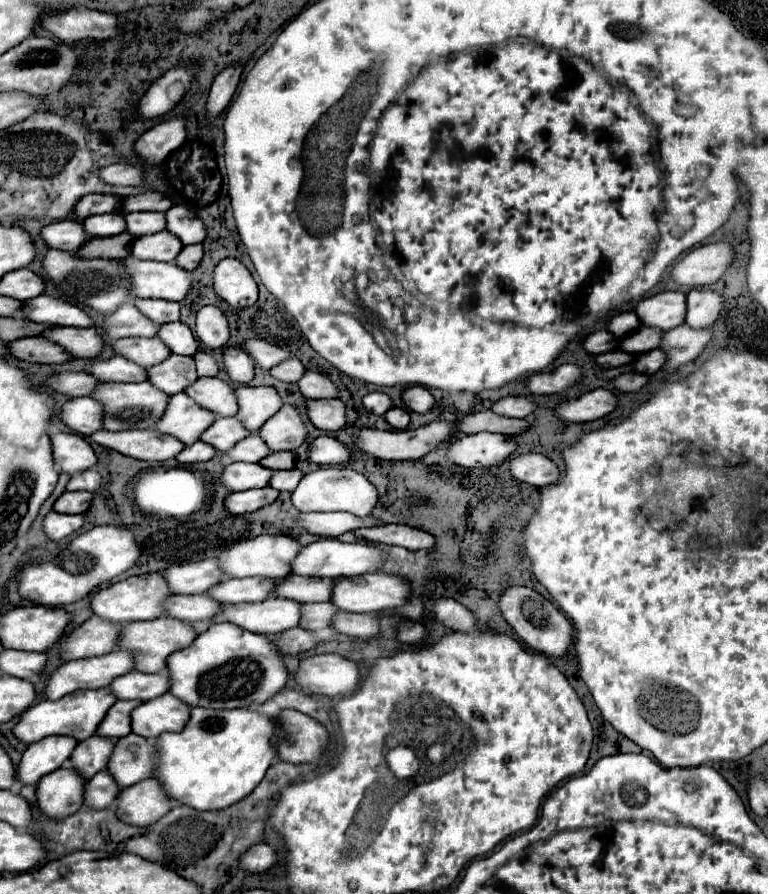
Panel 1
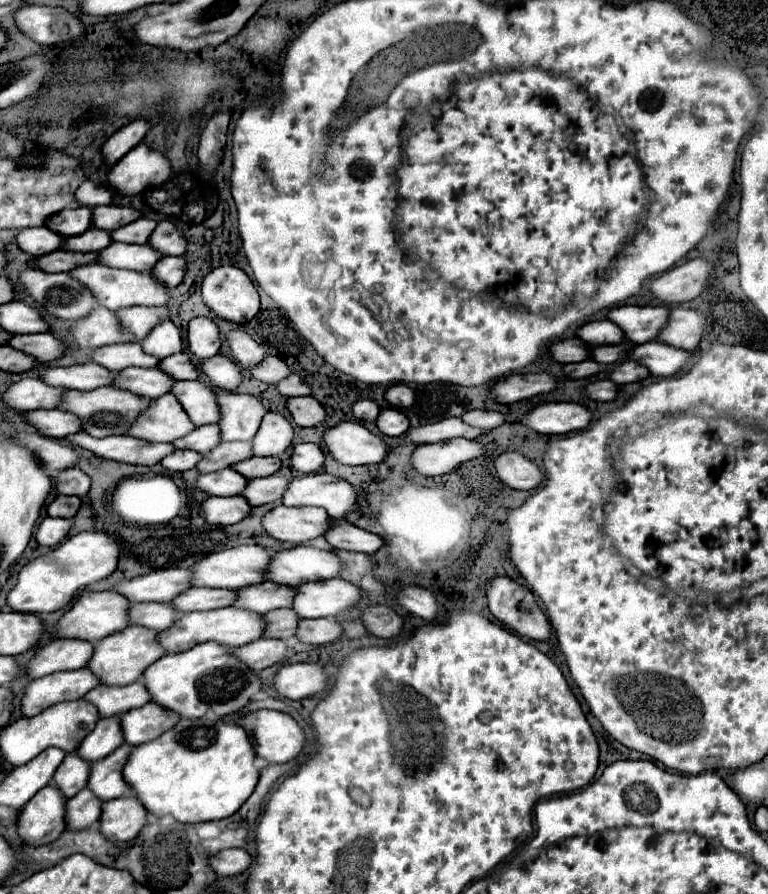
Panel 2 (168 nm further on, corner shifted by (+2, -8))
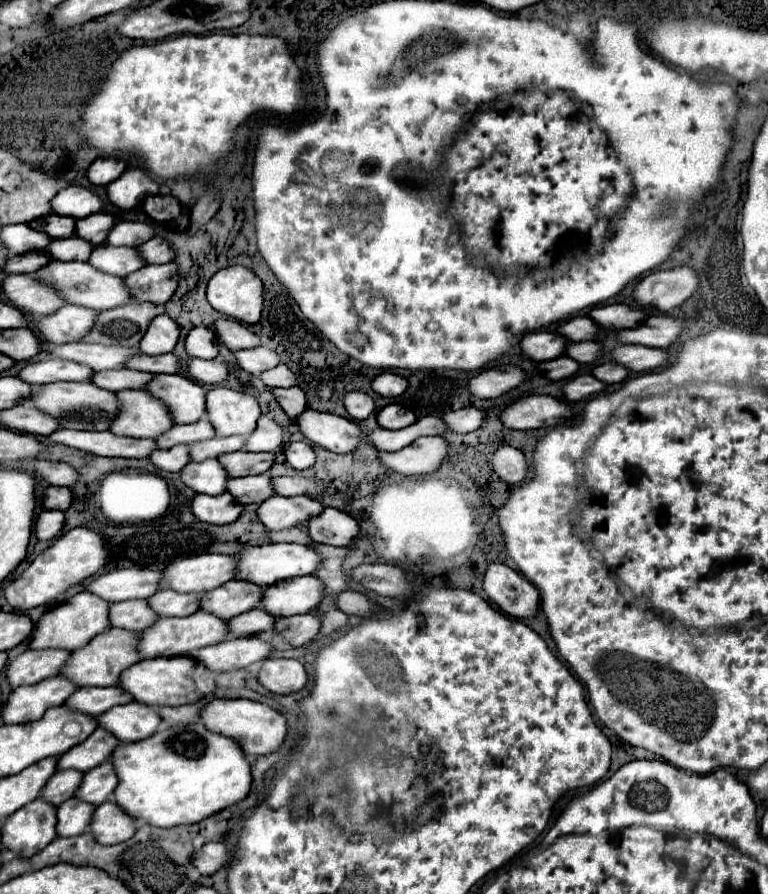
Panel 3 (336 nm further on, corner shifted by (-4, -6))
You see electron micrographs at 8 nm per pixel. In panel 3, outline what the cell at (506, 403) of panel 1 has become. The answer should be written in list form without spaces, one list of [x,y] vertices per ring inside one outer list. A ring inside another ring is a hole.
[[[461,408],[461,410],[453,410],[441,416],[443,422],[447,422],[451,432],[457,434],[465,434],[465,432],[473,432],[483,424],[483,412],[479,408]]]

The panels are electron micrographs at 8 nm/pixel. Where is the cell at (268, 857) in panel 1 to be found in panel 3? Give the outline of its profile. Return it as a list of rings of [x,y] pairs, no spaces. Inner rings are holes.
[[[209,842],[209,844],[203,844],[199,850],[193,852],[193,858],[191,858],[191,864],[203,874],[203,876],[211,876],[215,874],[223,862],[229,858],[229,850],[225,844],[221,842]]]

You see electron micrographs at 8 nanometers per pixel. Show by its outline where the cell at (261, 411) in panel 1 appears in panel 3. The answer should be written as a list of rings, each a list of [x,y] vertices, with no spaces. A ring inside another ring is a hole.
[[[215,386],[207,392],[207,418],[217,436],[251,434],[261,416],[259,404],[251,394]]]

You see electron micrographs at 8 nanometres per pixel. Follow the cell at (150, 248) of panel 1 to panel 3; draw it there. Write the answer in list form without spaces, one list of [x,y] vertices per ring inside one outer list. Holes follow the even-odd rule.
[[[109,244],[97,246],[87,262],[101,272],[121,276],[121,278],[125,278],[131,272],[145,266],[135,248],[125,248],[125,246],[117,248],[117,246],[109,246]]]

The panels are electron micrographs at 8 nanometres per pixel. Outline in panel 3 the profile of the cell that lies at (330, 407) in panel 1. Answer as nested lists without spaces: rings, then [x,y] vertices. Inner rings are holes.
[[[299,386],[293,388],[273,388],[271,390],[275,400],[279,402],[279,406],[283,408],[283,412],[289,418],[295,418],[297,414],[301,414],[301,410],[307,408],[307,398],[303,394],[303,390]]]

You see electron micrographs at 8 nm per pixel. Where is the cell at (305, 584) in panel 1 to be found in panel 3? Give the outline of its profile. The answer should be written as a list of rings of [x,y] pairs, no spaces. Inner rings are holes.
[[[229,580],[225,586],[201,594],[201,610],[209,610],[209,614],[217,614],[217,618],[229,620],[259,606],[261,592],[263,588],[253,586],[251,582]]]

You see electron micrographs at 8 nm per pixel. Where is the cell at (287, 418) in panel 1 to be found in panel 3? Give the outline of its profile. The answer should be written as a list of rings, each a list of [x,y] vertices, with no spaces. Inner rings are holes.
[[[265,414],[259,418],[257,428],[247,438],[243,450],[247,450],[247,452],[273,452],[281,442],[283,442],[281,426]]]

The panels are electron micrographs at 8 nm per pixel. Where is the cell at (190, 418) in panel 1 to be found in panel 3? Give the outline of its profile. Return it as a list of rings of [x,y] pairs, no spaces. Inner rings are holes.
[[[119,390],[115,392],[121,402],[121,414],[113,420],[109,430],[117,436],[131,438],[157,438],[173,426],[167,408],[157,398],[141,390]]]

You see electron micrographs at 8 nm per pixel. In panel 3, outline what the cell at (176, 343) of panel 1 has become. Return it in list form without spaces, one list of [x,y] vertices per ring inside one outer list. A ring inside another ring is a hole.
[[[159,314],[151,320],[145,336],[139,342],[139,350],[149,356],[165,354],[175,348],[177,340],[179,340],[177,324],[167,314]]]

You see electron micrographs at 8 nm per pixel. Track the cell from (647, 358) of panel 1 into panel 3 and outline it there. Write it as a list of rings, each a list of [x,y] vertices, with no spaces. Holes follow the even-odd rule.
[[[603,362],[603,364],[595,366],[591,370],[591,374],[597,376],[597,380],[601,380],[605,384],[615,384],[615,382],[623,382],[627,378],[629,370],[623,366],[617,366],[615,362]]]

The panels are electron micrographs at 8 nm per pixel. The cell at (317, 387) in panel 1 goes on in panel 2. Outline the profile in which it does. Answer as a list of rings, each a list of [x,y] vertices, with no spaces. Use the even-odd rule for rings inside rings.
[[[291,374],[289,378],[281,380],[281,382],[277,384],[277,390],[279,390],[285,398],[291,398],[291,396],[313,396],[311,386],[307,386],[297,374]]]

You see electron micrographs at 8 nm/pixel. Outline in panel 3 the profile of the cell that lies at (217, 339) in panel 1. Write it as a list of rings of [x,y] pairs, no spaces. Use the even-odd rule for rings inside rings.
[[[195,326],[185,340],[185,350],[189,356],[195,356],[195,358],[217,356],[219,346],[217,346],[215,332],[211,328],[205,328],[205,326]]]

